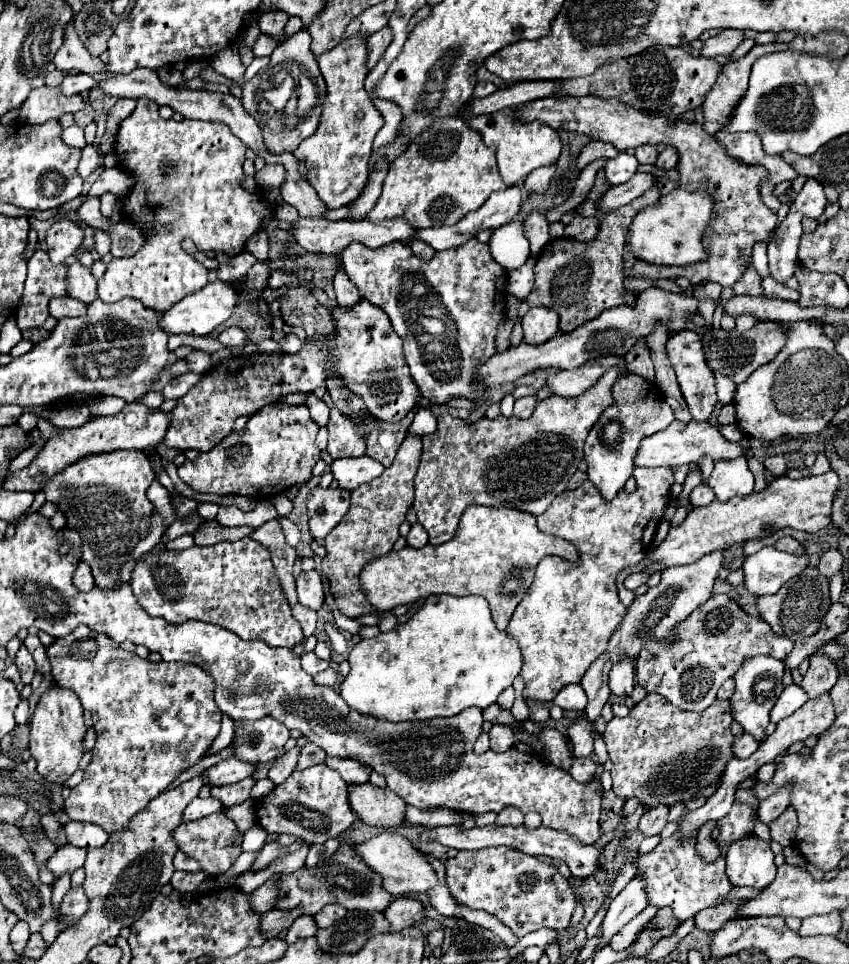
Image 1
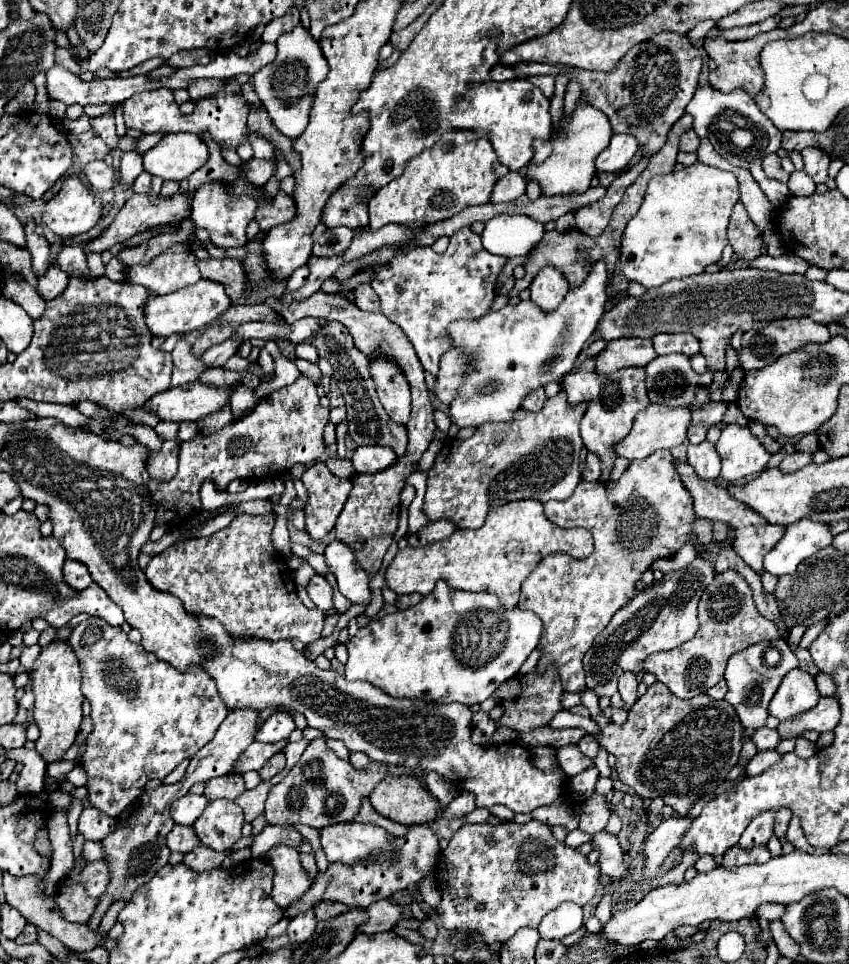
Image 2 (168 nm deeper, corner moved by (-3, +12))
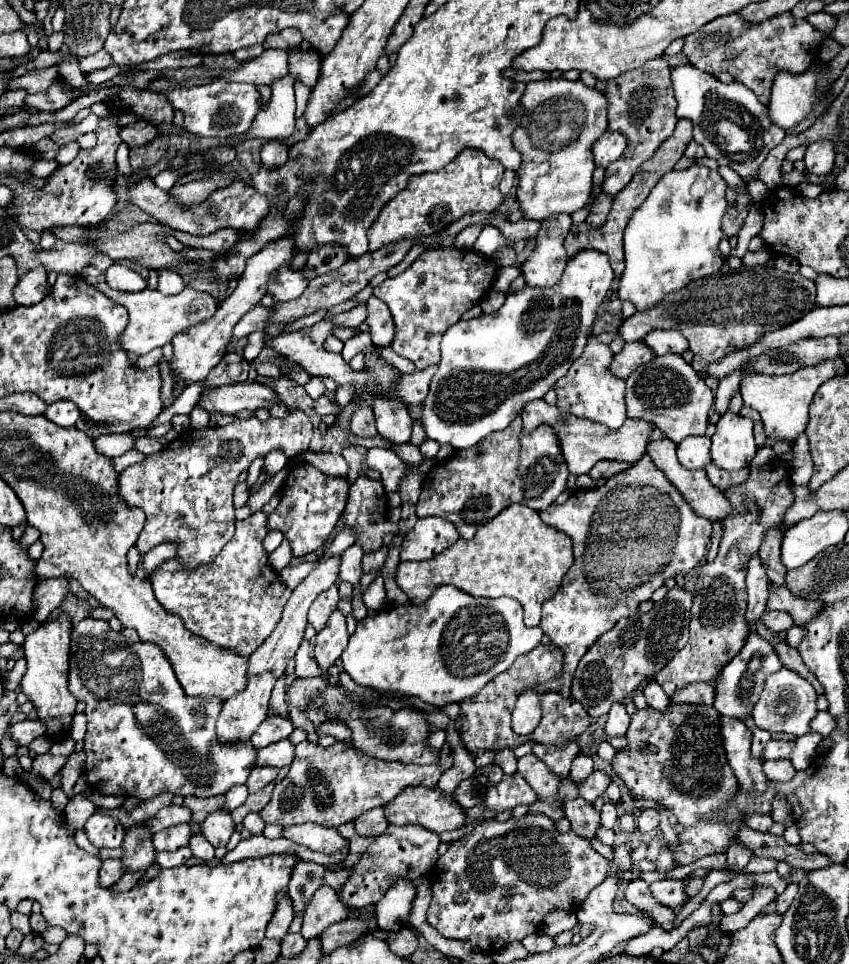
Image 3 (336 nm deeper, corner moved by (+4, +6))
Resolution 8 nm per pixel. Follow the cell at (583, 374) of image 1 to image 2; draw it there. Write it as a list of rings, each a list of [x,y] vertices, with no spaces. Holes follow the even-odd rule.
[[[618,338],[610,340],[594,360],[598,374],[612,374],[626,366],[646,366],[656,356],[650,338]]]

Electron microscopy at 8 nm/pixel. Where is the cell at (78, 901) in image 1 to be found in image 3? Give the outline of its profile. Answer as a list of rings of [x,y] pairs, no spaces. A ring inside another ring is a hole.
[[[109,858],[109,860],[103,862],[103,866],[101,866],[101,874],[99,874],[99,878],[101,878],[101,886],[105,886],[105,888],[113,886],[121,876],[123,876],[123,862],[121,862],[121,860],[113,860],[113,858]]]

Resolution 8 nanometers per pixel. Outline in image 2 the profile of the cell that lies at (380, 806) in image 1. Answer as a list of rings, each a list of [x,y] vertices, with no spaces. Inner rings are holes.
[[[386,776],[368,796],[374,810],[400,824],[426,824],[440,814],[440,802],[412,776]]]

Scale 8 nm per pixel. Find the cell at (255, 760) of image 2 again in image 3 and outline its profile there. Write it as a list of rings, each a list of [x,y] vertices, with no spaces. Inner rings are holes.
[[[281,740],[259,750],[257,766],[283,768],[283,766],[291,766],[293,758],[295,758],[295,746],[289,740]]]

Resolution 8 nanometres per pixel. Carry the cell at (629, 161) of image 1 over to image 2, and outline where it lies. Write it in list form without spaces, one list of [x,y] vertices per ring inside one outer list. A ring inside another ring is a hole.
[[[614,134],[608,148],[596,158],[598,172],[622,172],[638,150],[638,140],[630,134]]]

